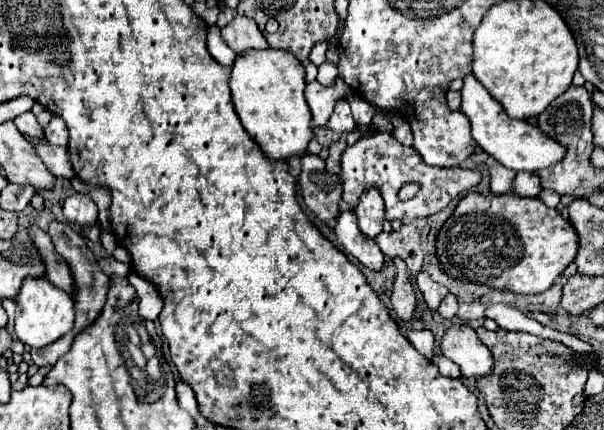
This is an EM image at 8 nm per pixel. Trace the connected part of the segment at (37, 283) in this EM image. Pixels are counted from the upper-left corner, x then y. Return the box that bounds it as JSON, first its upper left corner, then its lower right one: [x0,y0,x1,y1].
[16,278,74,348]

